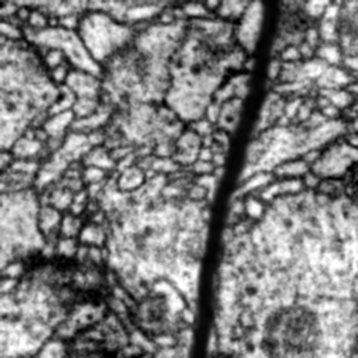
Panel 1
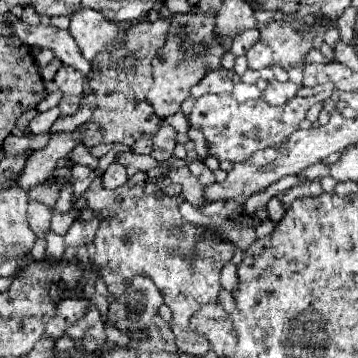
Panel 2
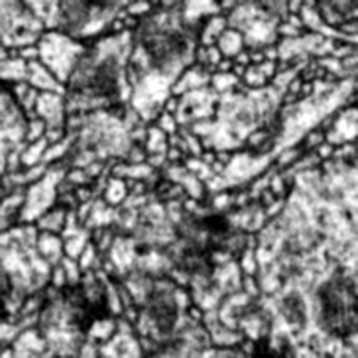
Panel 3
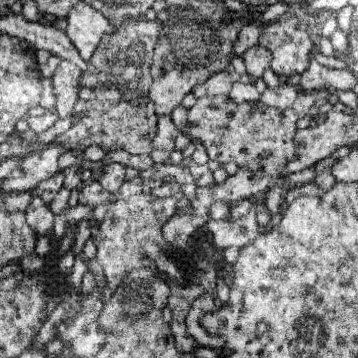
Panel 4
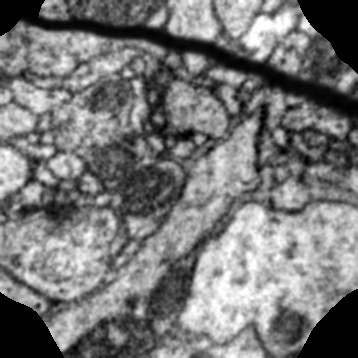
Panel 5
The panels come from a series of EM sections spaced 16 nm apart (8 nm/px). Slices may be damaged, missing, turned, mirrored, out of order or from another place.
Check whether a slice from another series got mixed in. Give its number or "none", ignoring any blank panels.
5

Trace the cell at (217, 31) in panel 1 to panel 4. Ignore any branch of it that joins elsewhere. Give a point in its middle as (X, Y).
(195, 43)

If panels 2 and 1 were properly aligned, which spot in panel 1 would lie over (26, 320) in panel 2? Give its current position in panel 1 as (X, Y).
(32, 321)

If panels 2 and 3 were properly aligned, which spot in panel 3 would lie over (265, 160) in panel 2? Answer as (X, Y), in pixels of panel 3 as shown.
(259, 142)

